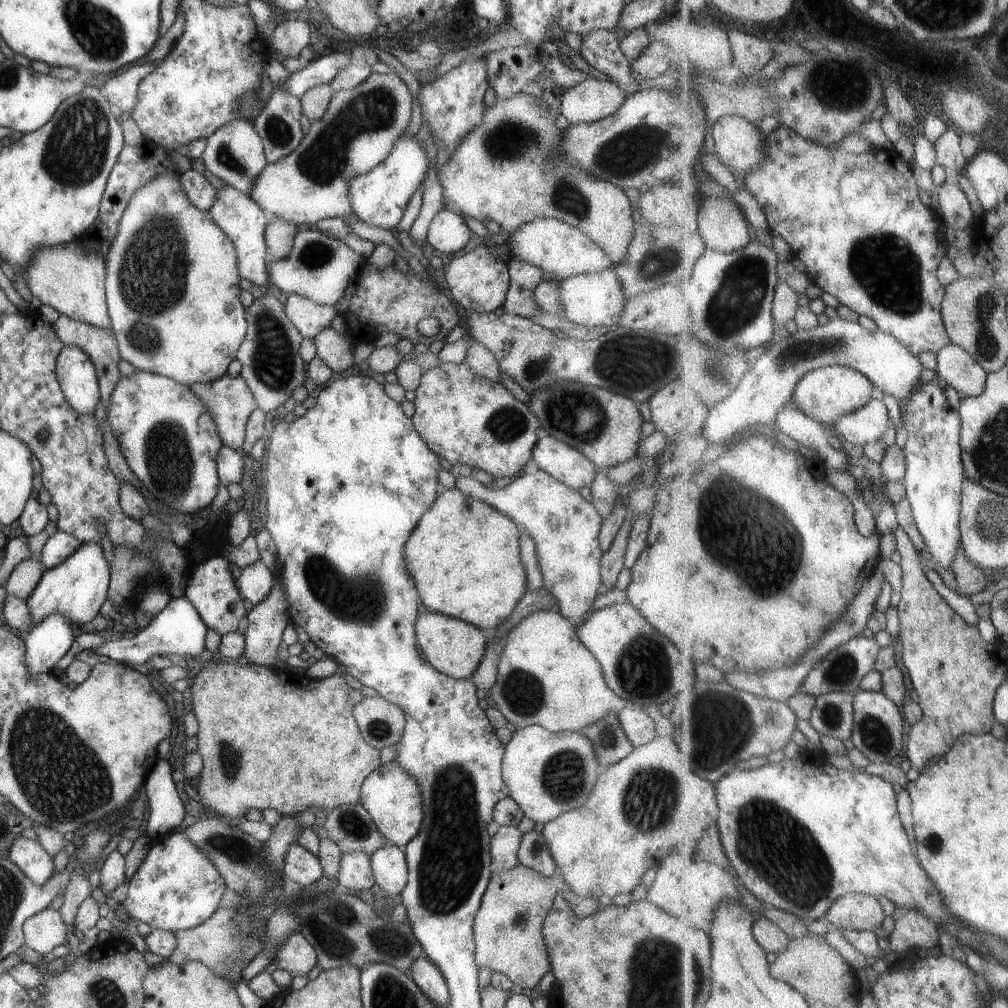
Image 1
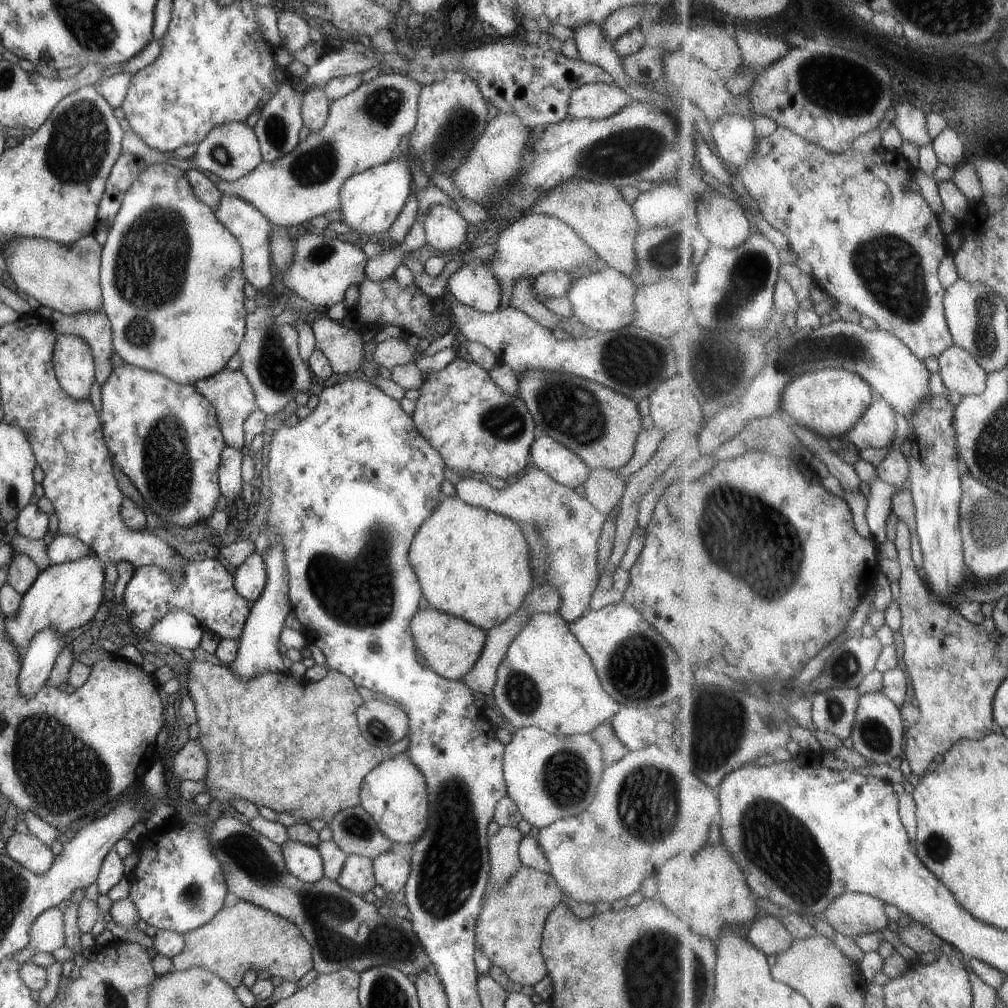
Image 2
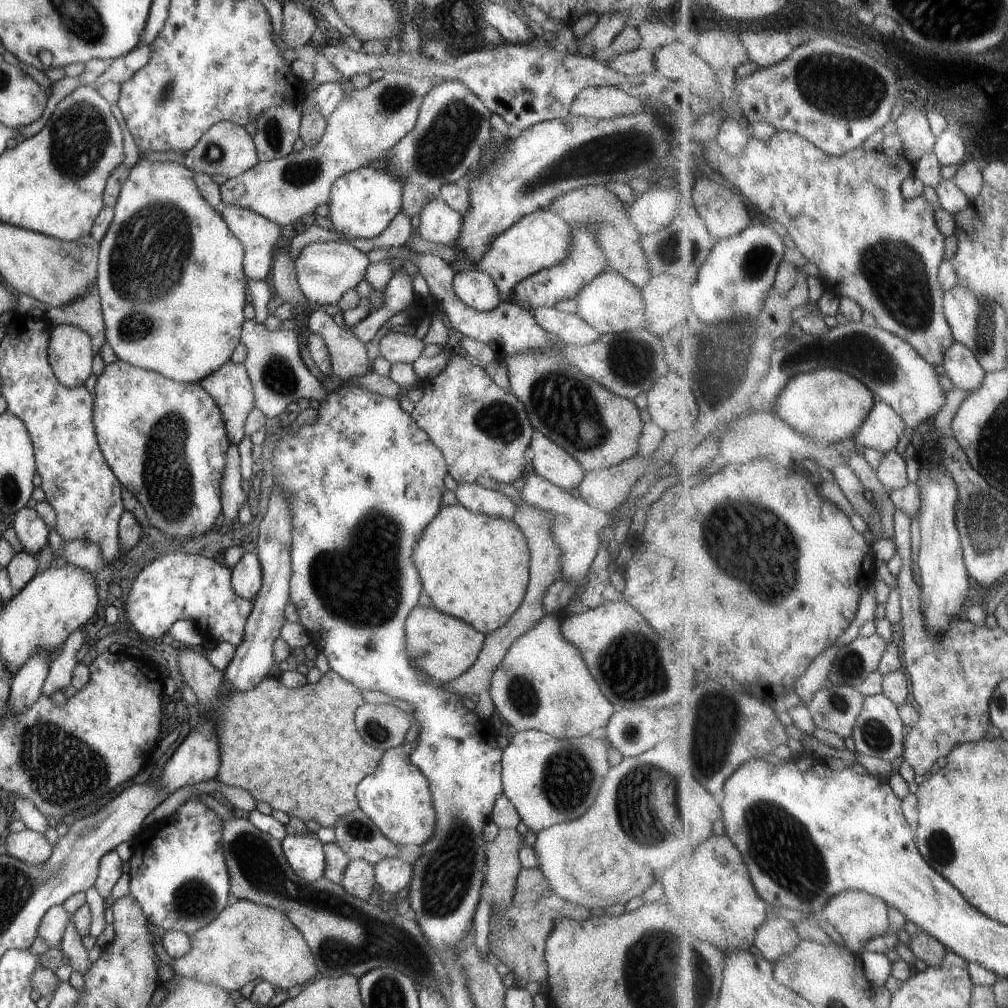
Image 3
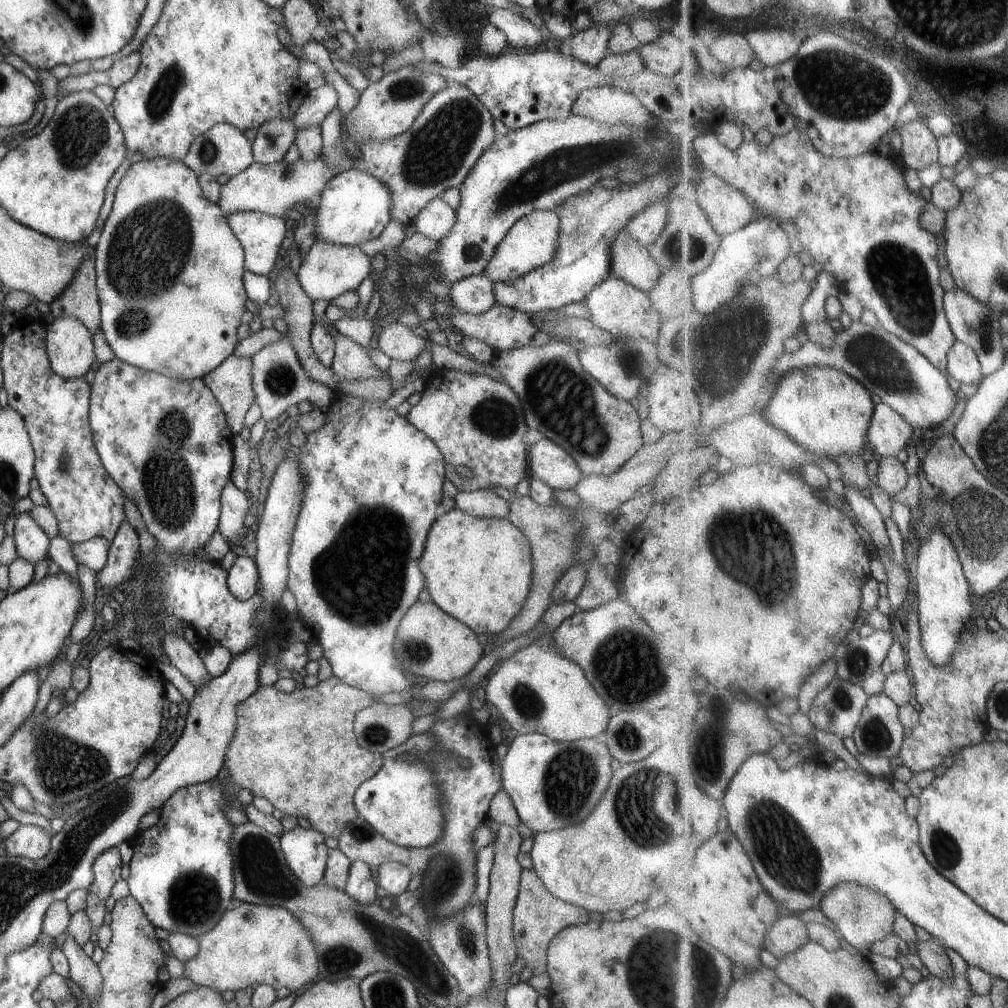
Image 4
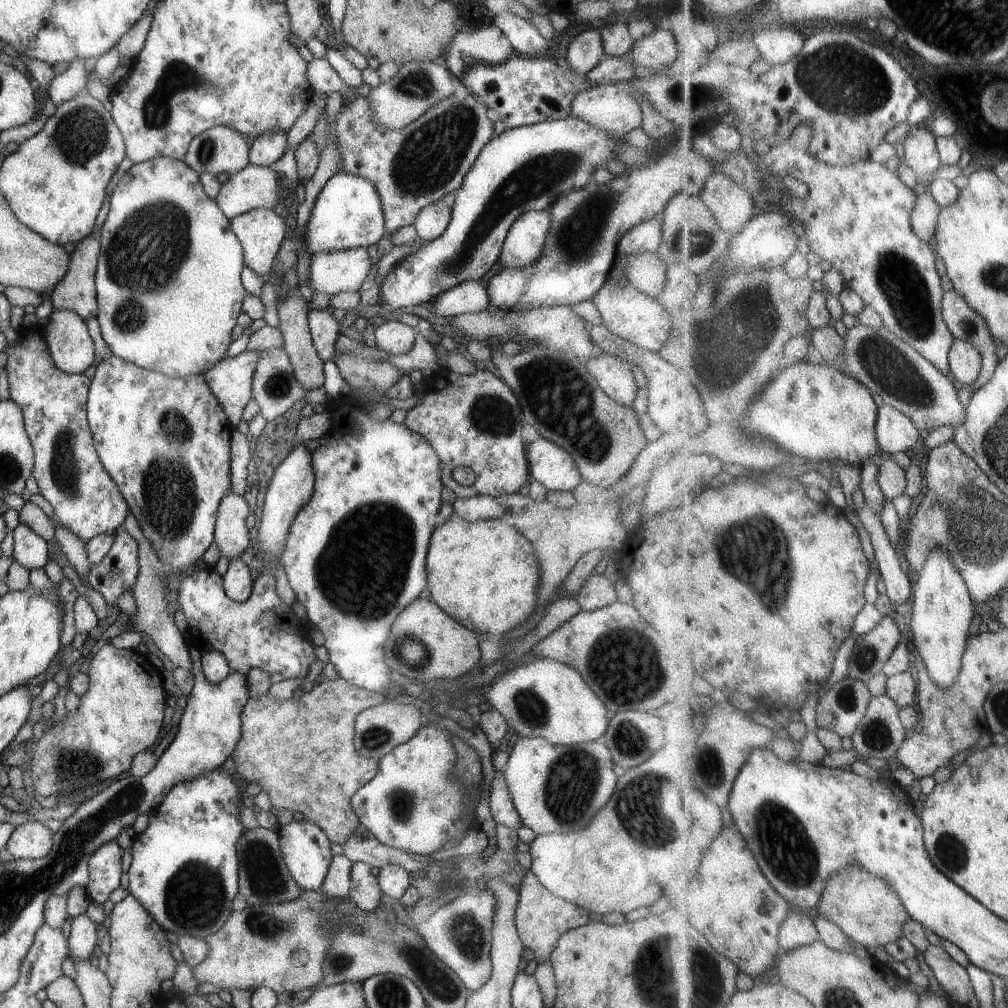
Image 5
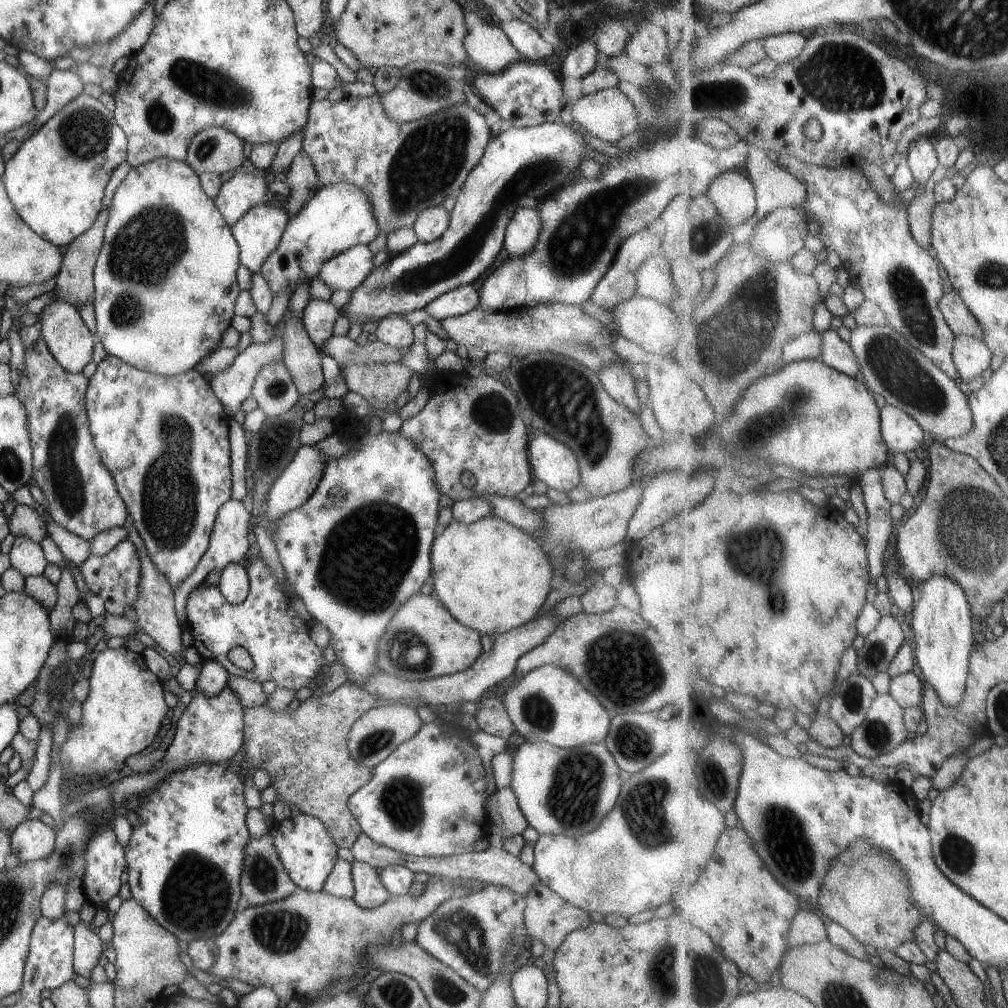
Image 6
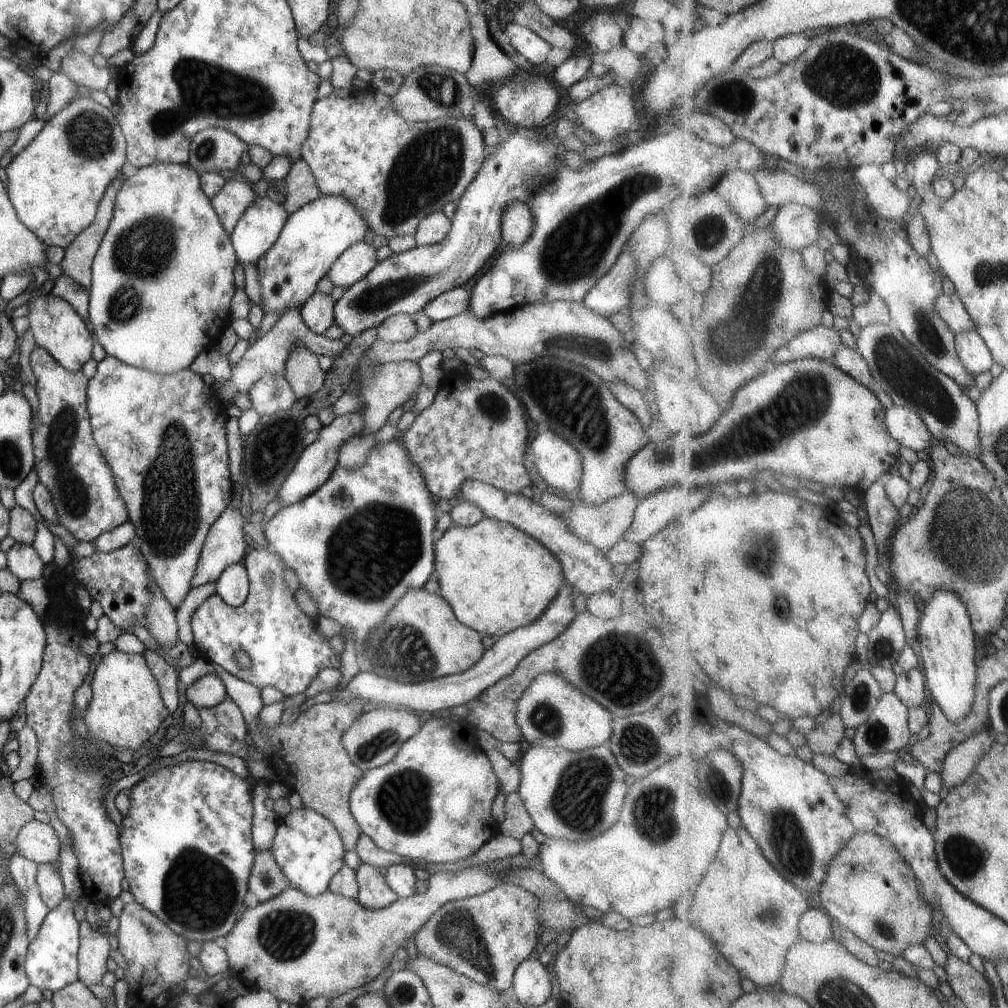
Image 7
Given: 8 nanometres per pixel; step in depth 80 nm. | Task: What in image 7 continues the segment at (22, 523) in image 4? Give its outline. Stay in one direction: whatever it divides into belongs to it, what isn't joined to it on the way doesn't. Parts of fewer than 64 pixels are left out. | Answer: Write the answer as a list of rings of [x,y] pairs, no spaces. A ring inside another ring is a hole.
[[[14,543],[6,552],[6,568],[20,582],[41,577],[44,566],[31,545]]]

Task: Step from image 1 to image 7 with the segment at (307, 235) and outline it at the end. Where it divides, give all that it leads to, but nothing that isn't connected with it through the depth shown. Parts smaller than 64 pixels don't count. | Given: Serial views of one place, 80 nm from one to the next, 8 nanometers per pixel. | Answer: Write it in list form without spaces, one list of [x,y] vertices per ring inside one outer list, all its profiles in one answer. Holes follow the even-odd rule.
[[[363,240],[346,248],[328,268],[327,276],[338,287],[346,289],[363,278],[377,263],[375,249]]]

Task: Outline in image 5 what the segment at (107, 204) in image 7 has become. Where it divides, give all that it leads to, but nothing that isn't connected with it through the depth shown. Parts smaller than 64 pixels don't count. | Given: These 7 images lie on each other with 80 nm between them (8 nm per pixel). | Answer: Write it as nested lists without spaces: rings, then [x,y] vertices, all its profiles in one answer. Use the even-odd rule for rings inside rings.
[[[95,230],[95,232],[91,232],[89,236],[77,243],[75,250],[70,253],[71,260],[69,260],[67,272],[63,274],[63,278],[59,280],[59,283],[55,284],[55,288],[49,292],[49,299],[53,309],[71,310],[83,322],[87,322],[89,318],[96,318],[98,312],[94,273],[99,253],[99,232],[100,230]]]

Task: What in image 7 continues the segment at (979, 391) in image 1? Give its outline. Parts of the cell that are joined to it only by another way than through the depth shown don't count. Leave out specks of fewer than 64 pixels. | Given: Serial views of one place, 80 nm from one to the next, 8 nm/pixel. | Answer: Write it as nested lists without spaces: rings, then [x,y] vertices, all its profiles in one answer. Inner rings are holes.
[[[975,329],[956,334],[956,348],[964,367],[973,376],[985,374],[996,362],[991,349]]]

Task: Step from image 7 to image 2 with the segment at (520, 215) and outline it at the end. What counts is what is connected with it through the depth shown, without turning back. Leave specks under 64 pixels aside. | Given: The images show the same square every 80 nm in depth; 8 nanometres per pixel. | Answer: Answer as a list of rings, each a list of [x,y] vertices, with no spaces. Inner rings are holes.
[[[525,213],[500,230],[494,244],[495,252],[487,262],[500,284],[499,307],[508,305],[512,286],[521,277],[534,277],[543,271],[556,270],[595,272],[603,266],[596,252],[555,215]]]

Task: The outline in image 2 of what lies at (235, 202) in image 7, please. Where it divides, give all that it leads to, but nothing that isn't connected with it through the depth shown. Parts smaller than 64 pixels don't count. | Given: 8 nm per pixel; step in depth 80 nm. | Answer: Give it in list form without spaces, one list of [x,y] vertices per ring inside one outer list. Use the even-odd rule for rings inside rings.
[[[395,72],[375,75],[371,80],[359,83],[355,90],[328,104],[325,124],[319,130],[309,133],[293,150],[272,161],[262,160],[251,172],[237,177],[234,181],[217,180],[214,182],[217,190],[222,196],[234,196],[247,201],[275,227],[287,228],[304,224],[324,212],[338,211],[338,190],[343,180],[373,165],[389,161],[396,155],[401,137],[413,130],[418,94],[422,86],[414,79]]]

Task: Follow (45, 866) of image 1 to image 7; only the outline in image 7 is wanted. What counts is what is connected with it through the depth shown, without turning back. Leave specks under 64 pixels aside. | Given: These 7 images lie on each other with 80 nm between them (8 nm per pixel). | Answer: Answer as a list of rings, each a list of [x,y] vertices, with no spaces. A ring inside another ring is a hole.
[[[31,819],[24,824],[16,834],[16,853],[33,862],[57,862],[60,853],[60,843],[50,823],[41,823]]]

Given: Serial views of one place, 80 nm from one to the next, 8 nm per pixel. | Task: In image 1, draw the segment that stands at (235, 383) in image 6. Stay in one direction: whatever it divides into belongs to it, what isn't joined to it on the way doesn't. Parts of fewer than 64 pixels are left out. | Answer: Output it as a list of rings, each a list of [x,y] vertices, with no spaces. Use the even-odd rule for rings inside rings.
[[[225,373],[211,382],[203,384],[191,383],[189,388],[198,399],[202,400],[204,406],[207,407],[211,418],[214,420],[216,431],[222,444],[230,449],[240,451],[240,446],[244,441],[244,426],[247,417],[256,407],[255,399],[249,387],[244,383],[244,380],[239,375],[232,377]]]

